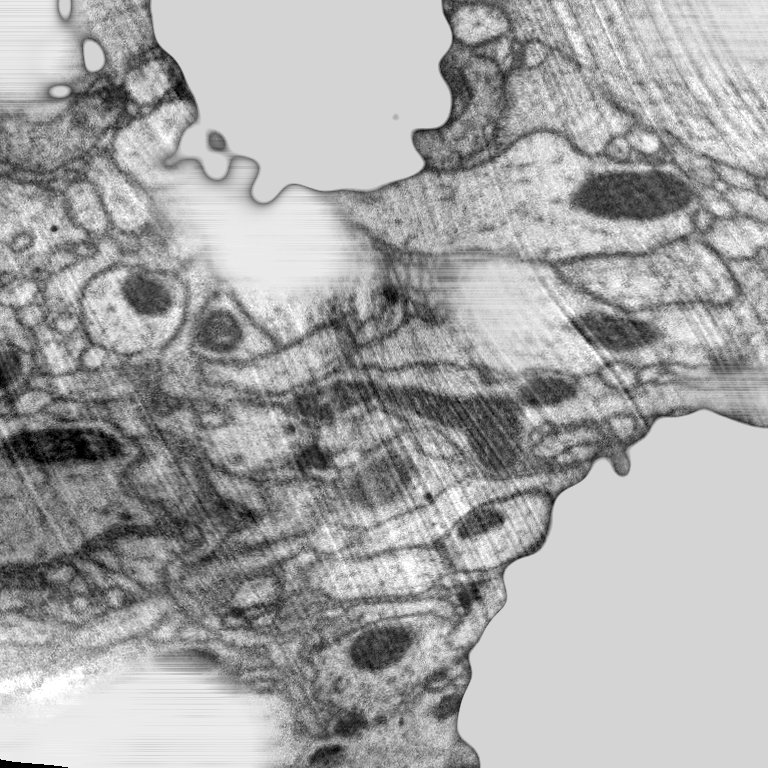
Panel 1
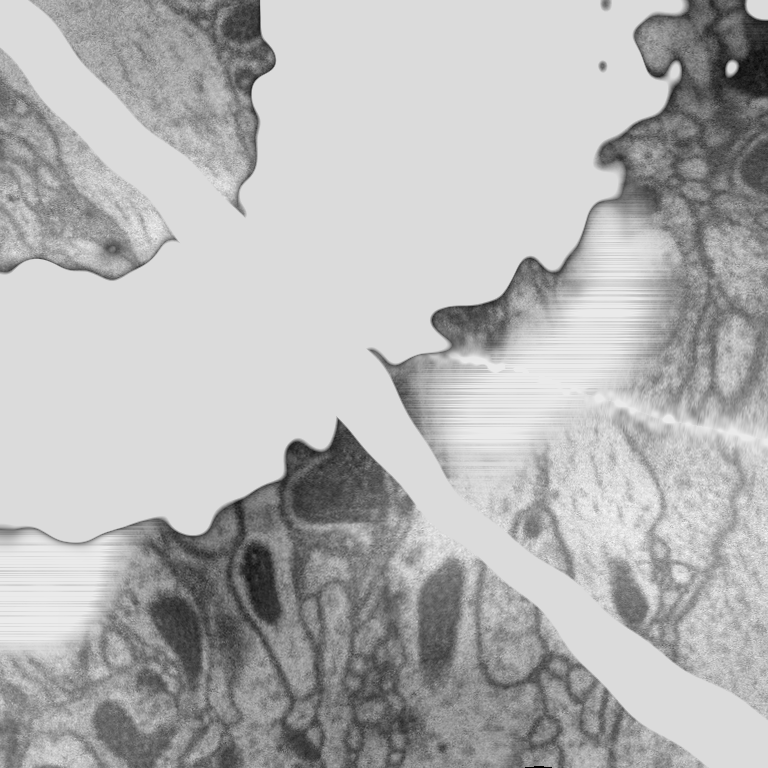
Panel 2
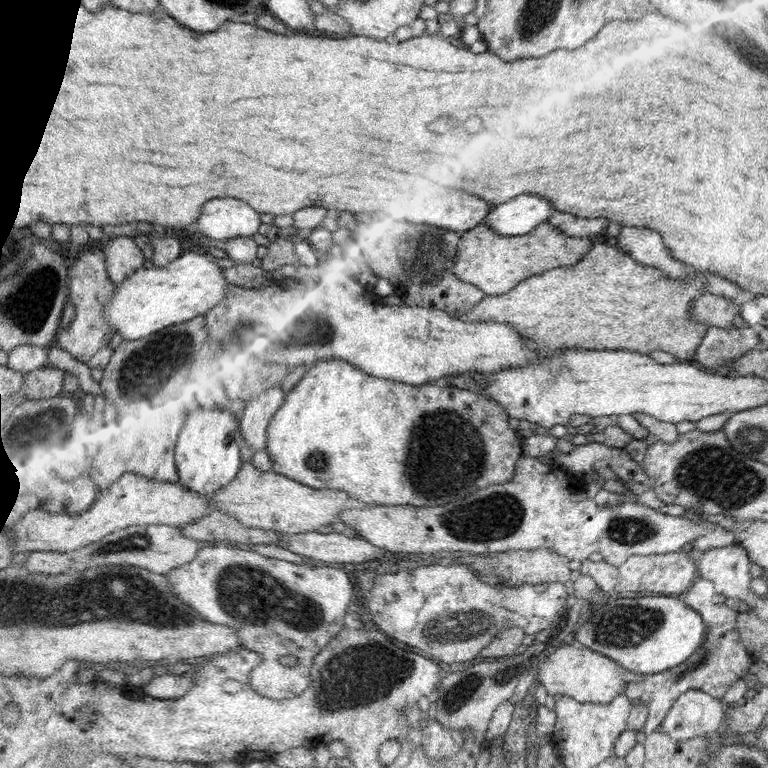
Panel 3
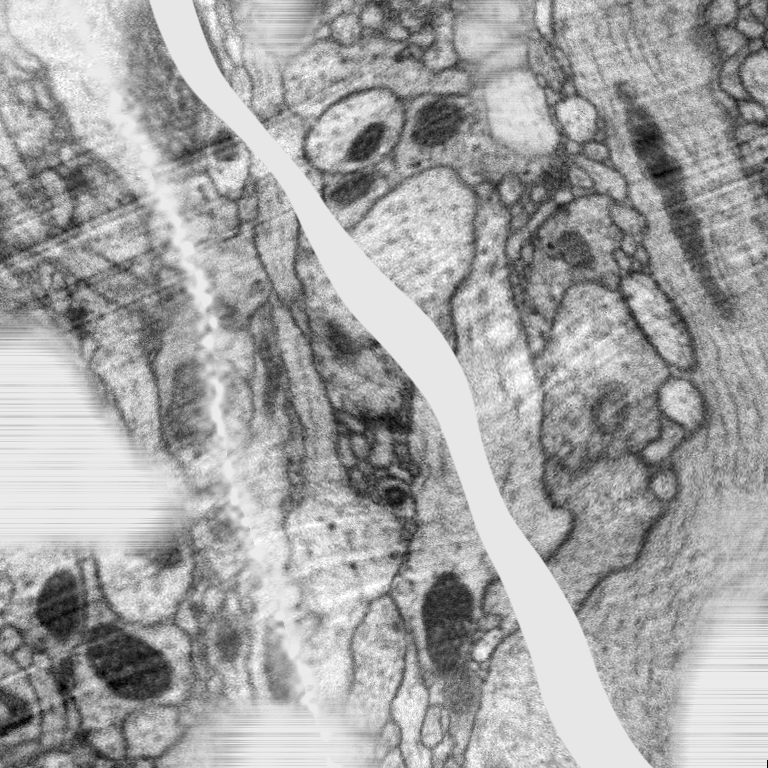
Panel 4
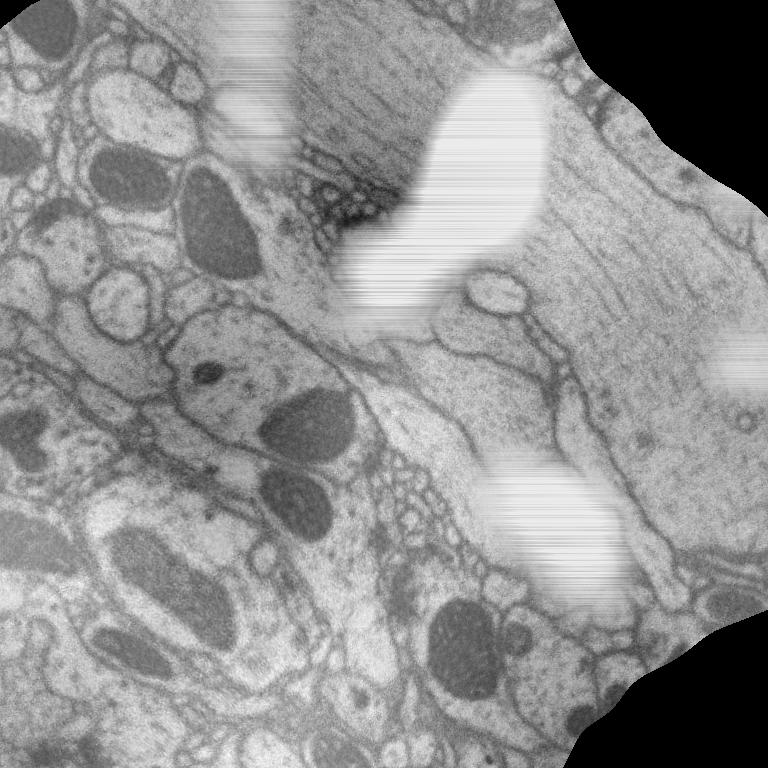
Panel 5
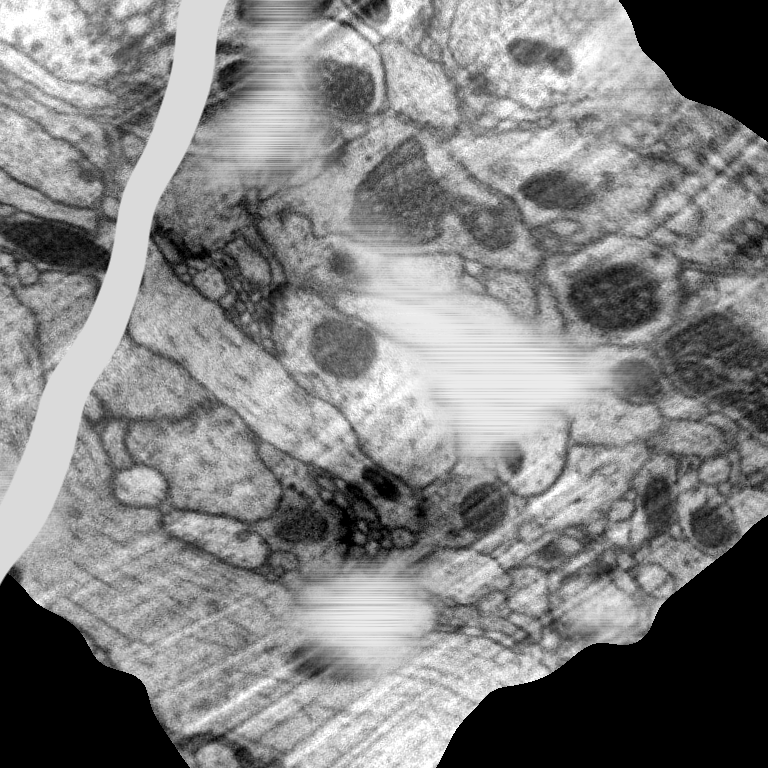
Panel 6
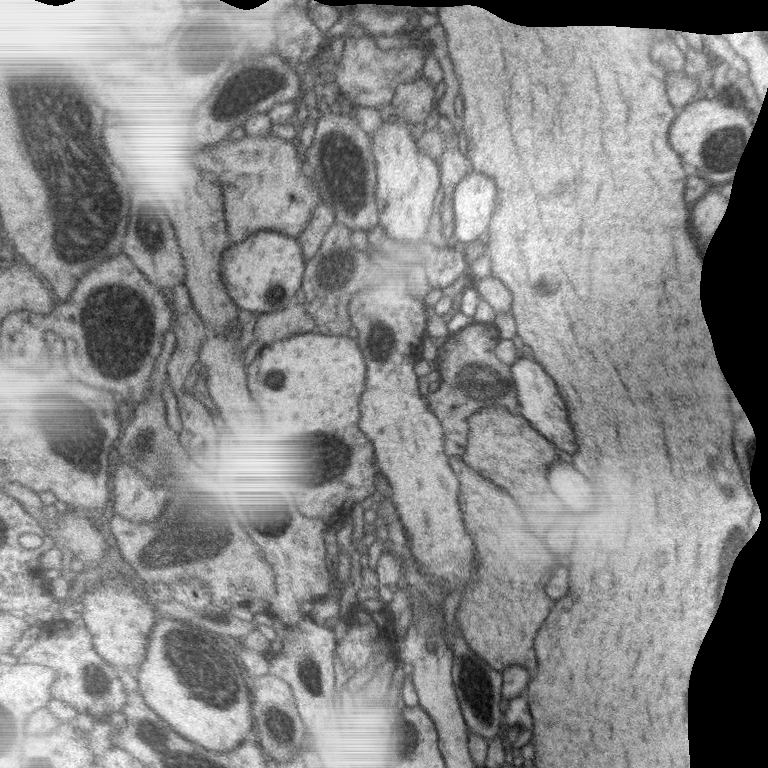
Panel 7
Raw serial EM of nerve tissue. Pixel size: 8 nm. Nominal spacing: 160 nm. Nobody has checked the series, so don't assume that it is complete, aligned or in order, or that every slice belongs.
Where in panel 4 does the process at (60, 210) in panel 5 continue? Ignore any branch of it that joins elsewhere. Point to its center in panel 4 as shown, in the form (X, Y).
(320, 77)

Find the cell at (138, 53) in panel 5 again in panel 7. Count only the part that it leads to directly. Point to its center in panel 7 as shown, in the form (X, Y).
(418, 101)

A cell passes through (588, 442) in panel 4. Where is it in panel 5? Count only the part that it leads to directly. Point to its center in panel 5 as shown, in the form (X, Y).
(460, 325)

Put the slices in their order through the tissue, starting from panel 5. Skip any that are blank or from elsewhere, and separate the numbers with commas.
5, 3, 7, 6, 4, 1, 2

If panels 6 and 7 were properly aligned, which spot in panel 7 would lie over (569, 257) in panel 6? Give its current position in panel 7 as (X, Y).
(121, 384)

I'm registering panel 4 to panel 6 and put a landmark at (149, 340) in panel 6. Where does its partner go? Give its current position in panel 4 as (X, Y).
(544, 511)

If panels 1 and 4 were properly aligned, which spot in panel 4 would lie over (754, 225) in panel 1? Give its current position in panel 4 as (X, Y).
(419, 736)

